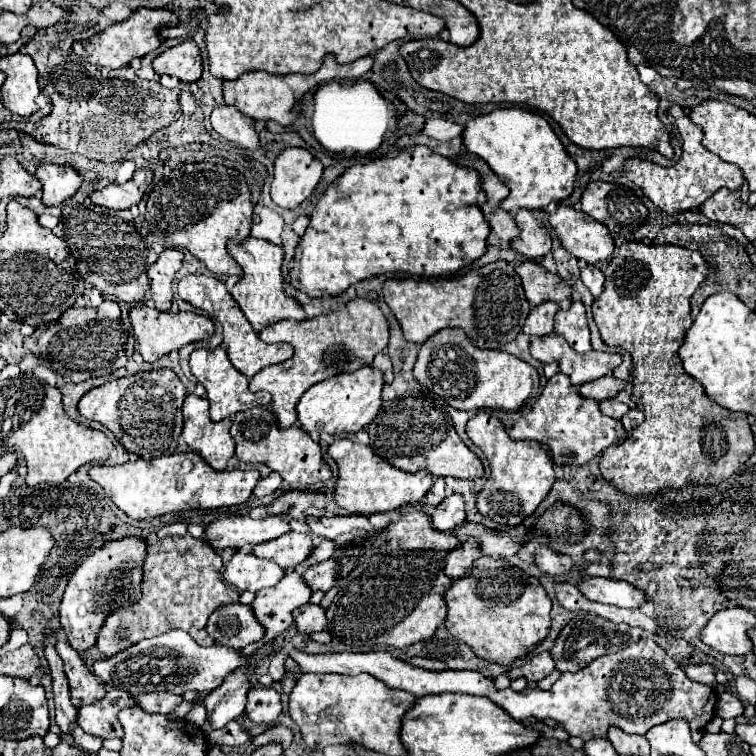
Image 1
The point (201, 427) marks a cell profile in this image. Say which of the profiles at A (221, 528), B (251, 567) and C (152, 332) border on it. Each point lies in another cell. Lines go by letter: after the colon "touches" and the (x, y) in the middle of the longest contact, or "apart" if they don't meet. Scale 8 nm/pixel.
A: apart
B: apart
C: apart

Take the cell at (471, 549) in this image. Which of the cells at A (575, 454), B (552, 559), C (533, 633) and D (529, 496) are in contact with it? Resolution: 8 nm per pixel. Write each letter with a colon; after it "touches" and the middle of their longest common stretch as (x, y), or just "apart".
A: apart
B: apart
C: touches (469, 569)
D: apart

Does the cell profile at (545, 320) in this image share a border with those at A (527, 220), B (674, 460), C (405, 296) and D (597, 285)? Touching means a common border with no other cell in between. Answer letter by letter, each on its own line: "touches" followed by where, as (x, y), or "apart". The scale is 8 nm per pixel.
A: apart
B: apart
C: touches (526, 318)
D: apart

